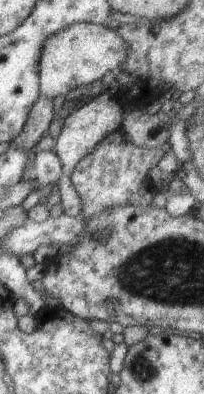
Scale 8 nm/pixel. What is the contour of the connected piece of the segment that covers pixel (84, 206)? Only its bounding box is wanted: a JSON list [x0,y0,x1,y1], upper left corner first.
[70,129,169,220]

